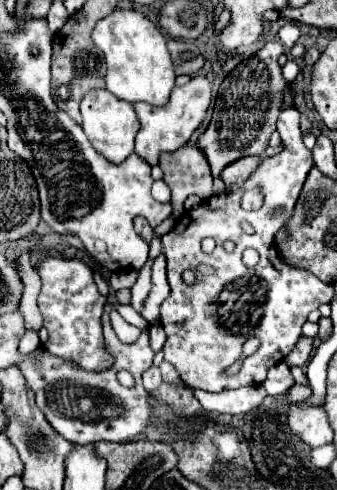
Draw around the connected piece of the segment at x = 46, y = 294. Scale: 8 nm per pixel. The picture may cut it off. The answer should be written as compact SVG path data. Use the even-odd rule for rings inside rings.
M49 256L37 264L37 272L41 276L41 294L37 298L43 328L39 330L41 346L61 358L75 360L85 370L103 370L113 364L113 358L105 352L103 330L101 330L101 314L105 306L105 296L99 294L93 270L77 258L59 258Z

